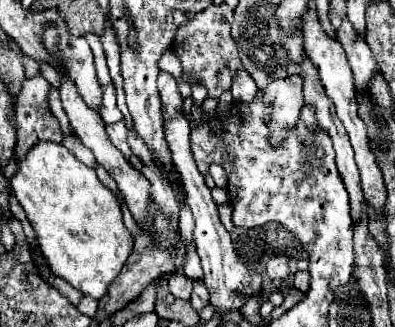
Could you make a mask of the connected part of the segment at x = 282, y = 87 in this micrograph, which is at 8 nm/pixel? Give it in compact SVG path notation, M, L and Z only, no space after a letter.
M290 75L286 79L278 79L264 89L264 101L272 105L272 121L270 121L270 141L278 145L286 131L294 127L298 121L300 109L304 105L302 97L302 77Z

